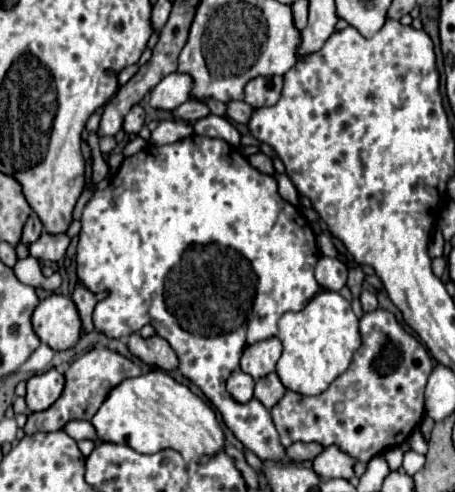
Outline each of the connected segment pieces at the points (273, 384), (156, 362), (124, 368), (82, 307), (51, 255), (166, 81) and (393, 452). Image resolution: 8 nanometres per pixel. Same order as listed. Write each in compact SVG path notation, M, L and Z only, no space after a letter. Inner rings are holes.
M271 372L269 376L255 382L255 398L265 408L273 408L283 398L285 392L287 392L287 388L281 384L281 380L279 380L279 376L275 372Z
M131 334L129 350L137 358L141 358L145 364L151 364L155 368L161 368L161 370L177 370L179 368L179 358L177 358L175 350L161 336L151 336L145 340L139 334Z
M97 346L89 352L85 352L81 358L77 358L65 372L65 390L61 394L61 398L51 406L47 408L45 412L35 412L35 414L29 414L27 418L27 424L25 424L25 434L35 434L35 432L55 432L55 430L63 430L63 426L67 422L71 422L73 418L75 420L91 420L93 414L97 412L97 408L101 406L101 402L105 400L107 392L117 386L121 380L125 378L133 378L133 376L139 376L141 374L141 368L121 356L119 352L113 352L105 346Z
M77 284L75 292L73 292L73 302L79 310L79 316L81 316L81 322L83 322L83 332L91 332L93 330L93 322L91 322L91 312L93 312L93 306L97 302L97 296L93 296L85 286Z
M47 232L41 234L41 240L37 240L37 244L29 246L29 254L37 260L51 260L57 262L59 258L65 256L65 250L69 246L69 236L61 234L61 236L51 236Z
M169 74L165 76L157 86L155 90L151 90L151 100L149 104L153 108L159 108L159 110L173 110L179 106L179 102L187 100L187 98L181 98L185 94L183 86L187 86L187 92L191 88L191 78L187 74Z
M399 446L389 448L389 450L383 452L383 458L387 460L387 464L389 464L391 470L397 470L397 468L401 468L401 462L403 462L403 450Z

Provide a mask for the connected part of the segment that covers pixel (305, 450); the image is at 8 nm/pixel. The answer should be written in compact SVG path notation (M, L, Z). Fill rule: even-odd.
M297 442L297 444L291 444L287 448L287 456L295 462L303 462L303 460L313 460L321 450L323 450L323 446L317 442L307 442L307 444Z

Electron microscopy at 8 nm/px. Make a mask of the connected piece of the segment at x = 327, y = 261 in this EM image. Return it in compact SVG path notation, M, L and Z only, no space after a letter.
M321 256L315 266L315 280L323 290L339 292L347 284L347 266L337 258Z

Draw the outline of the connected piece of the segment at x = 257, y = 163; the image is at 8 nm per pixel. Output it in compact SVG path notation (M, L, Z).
M257 152L253 156L249 156L249 162L253 164L253 168L257 168L259 172L263 174L269 174L269 176L275 176L275 168L273 168L273 160L269 156L265 156L263 152Z

